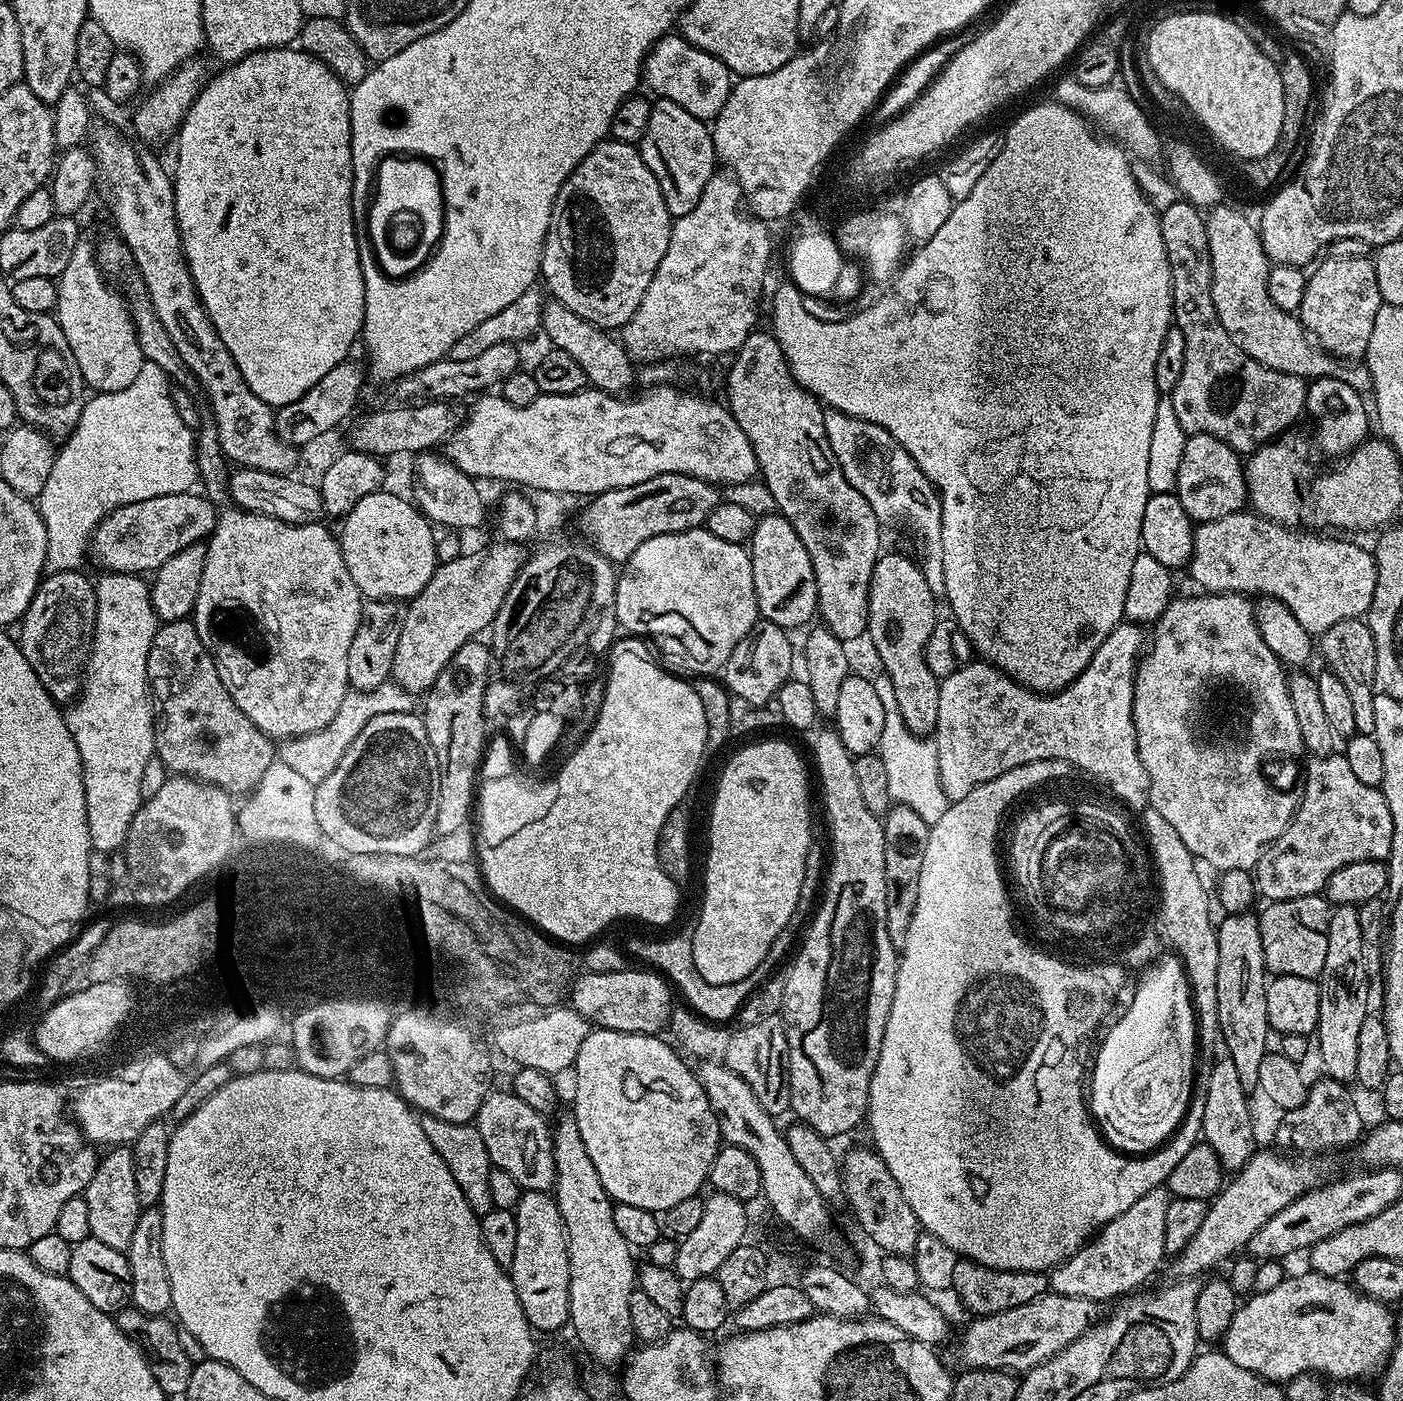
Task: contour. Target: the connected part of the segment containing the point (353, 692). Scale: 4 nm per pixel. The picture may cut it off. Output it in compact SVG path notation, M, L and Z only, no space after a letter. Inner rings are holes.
M393 680L376 687L374 691L364 692L353 688L349 689L349 692L343 696L338 714L322 731L283 741L278 750L278 758L313 786L321 784L326 777L334 772L335 766L338 766L338 762L342 760L342 755L349 749L350 743L354 742L370 719L382 713L413 712L417 704L415 695L406 691Z

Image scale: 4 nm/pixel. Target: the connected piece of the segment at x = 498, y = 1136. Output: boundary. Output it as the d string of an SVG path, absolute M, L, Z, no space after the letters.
M511 1090L489 1091L474 1121L493 1168L506 1170L506 1174L510 1174L510 1178L514 1178L514 1182L518 1182L520 1189L526 1192L551 1193L556 1183L552 1128L546 1121L538 1110L528 1106Z

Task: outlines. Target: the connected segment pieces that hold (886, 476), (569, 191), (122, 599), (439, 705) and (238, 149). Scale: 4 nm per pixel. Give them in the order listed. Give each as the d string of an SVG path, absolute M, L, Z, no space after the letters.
M831 410L825 411L824 425L830 450L834 450L846 482L870 502L881 525L901 524L906 531L916 535L916 548L920 551L918 563L926 578L926 586L930 586L937 598L943 597L942 510L936 488L924 477L914 458L910 458L910 454L906 454L906 450L902 450L900 443L882 426Z
M605 139L604 143L582 158L580 165L562 182L556 205L552 207L550 226L544 243L544 257L540 263L540 276L548 283L547 291L574 310L578 318L597 324L605 330L623 329L634 310L646 294L646 286L658 270L658 262L670 246L674 218L662 202L658 178L650 174L650 166L640 157L636 144L623 144L621 140Z
M110 571L103 575L94 584L96 630L92 635L92 653L88 655L82 687L71 701L73 704L66 708L66 719L82 758L92 851L116 854L123 849L130 822L134 822L134 814L140 809L141 777L146 762L156 751L148 659L158 621L152 605L152 589L143 575Z
M473 638L463 644L458 654L450 658L442 674L438 674L423 697L424 702L422 700L426 738L430 738L430 746L434 746L434 754L438 758L438 818L435 835L440 838L453 833L456 827L470 820L478 796L476 771L480 768L480 759L483 761L486 756L484 695L492 661L489 645L480 642Z
M296 46L258 50L254 54L237 60L234 64L221 67L219 70L221 72L213 80L211 77L205 83L204 87L201 88L200 92L192 99L192 105L188 107L188 112L185 114L184 120L180 123L178 129L180 141L176 144L176 172L174 168L174 179L172 182L174 210L176 211L178 230L182 238L182 250L184 251L184 257L188 260L188 269L192 275L196 293L200 295L200 301L210 318L210 322L218 330L218 338L222 338L222 342L226 346L226 350L230 350L230 354L234 358L238 370L242 370L242 378L246 378L246 386L250 386L250 390L254 390L254 394L258 394L258 398L262 398L262 402L266 402L273 410L279 410L290 402L298 402L298 398L302 398L302 394L306 394L306 390L310 390L318 382L322 382L322 378L326 378L326 374L330 374L330 370L334 370L334 366L338 366L342 361L349 359L351 352L348 351L355 344L357 347L364 330L366 290L364 289L362 266L360 265L362 259L360 240L356 237L358 225L356 225L352 217L352 127L350 126L350 106L348 105L350 92L346 85L332 73L330 66L326 66L318 58L314 58L309 52L303 51Z

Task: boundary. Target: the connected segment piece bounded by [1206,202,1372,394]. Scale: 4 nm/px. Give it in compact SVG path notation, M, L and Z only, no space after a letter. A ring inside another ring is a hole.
M1221 202L1215 208L1207 209L1206 242L1210 242L1214 310L1218 310L1218 322L1222 322L1226 334L1230 334L1230 338L1234 342L1234 346L1238 346L1238 350L1250 354L1250 358L1254 358L1254 362L1262 362L1262 366L1266 366L1270 370L1278 370L1282 374L1303 376L1305 381L1308 382L1329 376L1346 382L1356 392L1361 394L1371 393L1372 379L1367 366L1360 362L1345 362L1336 356L1331 356L1325 348L1316 343L1308 329L1300 323L1299 315L1286 310L1278 310L1278 306L1274 306L1274 302L1270 299L1270 290L1266 290L1270 261L1264 252L1260 233L1253 217L1251 220L1246 213L1231 208L1228 202Z

